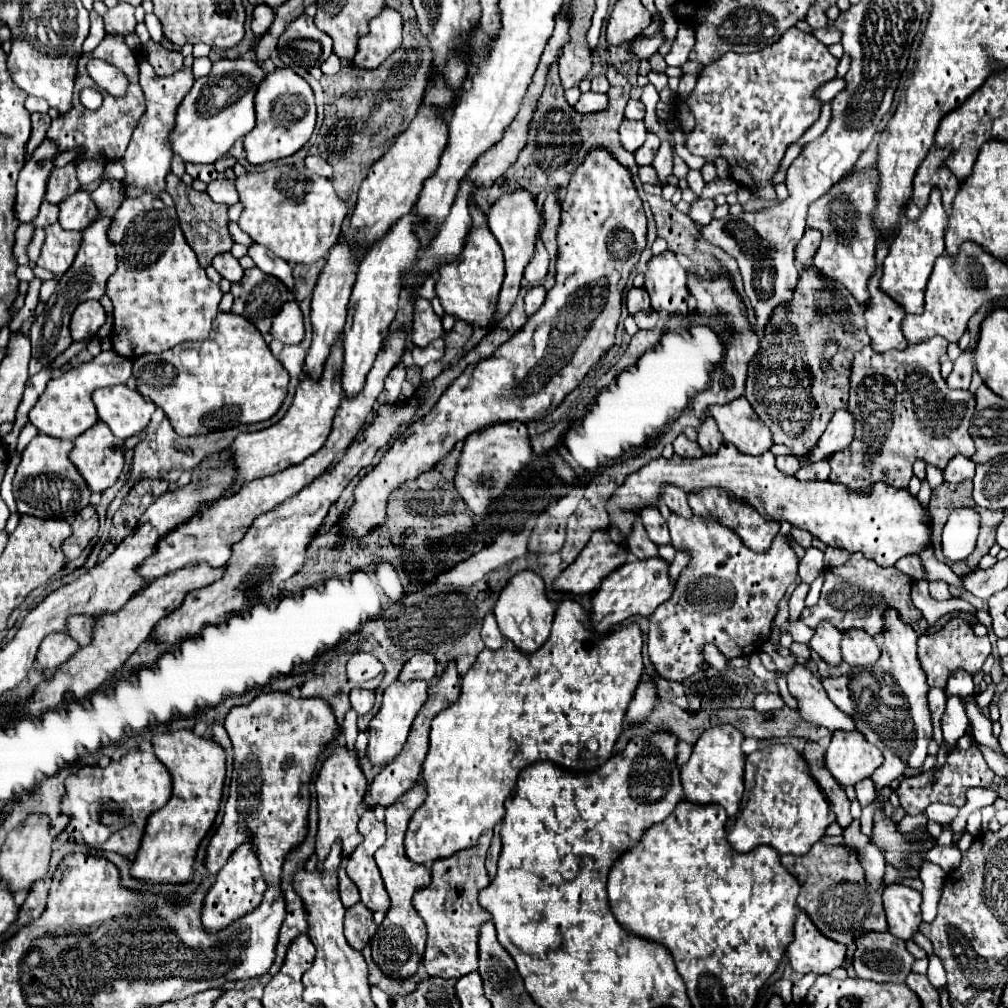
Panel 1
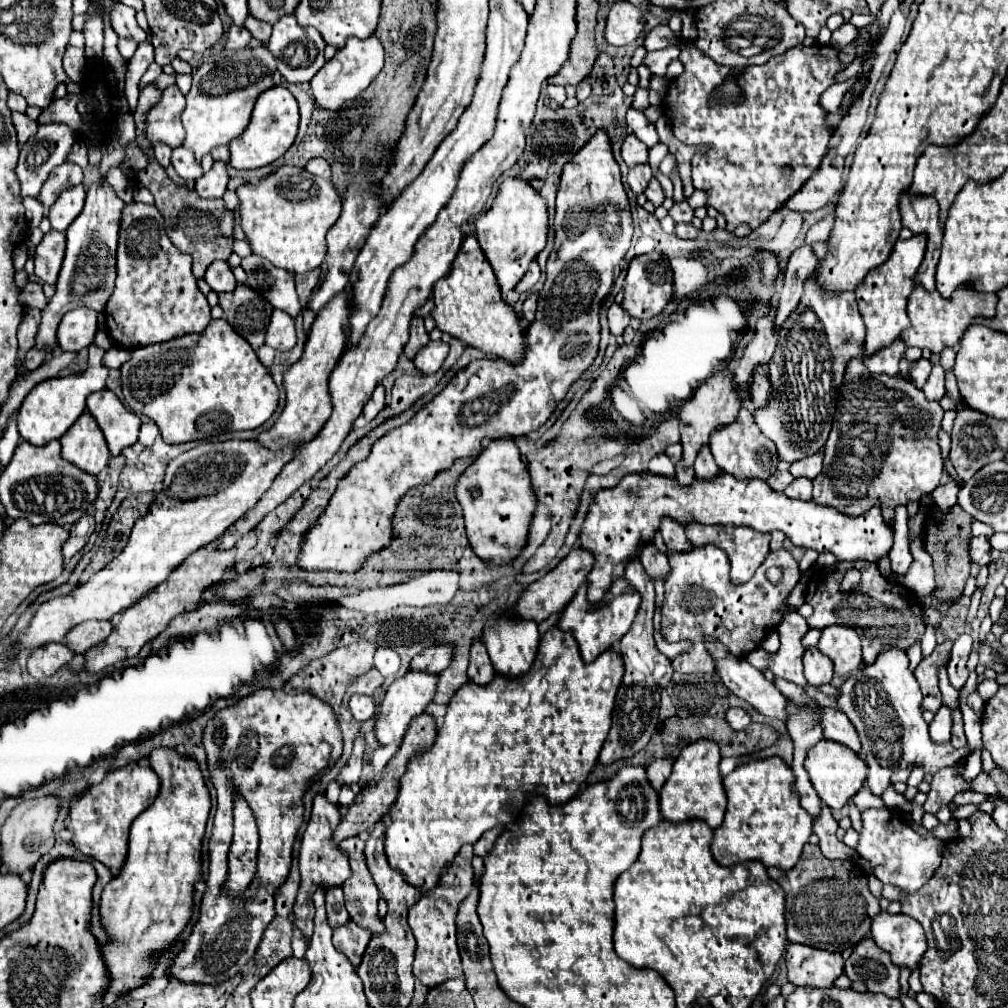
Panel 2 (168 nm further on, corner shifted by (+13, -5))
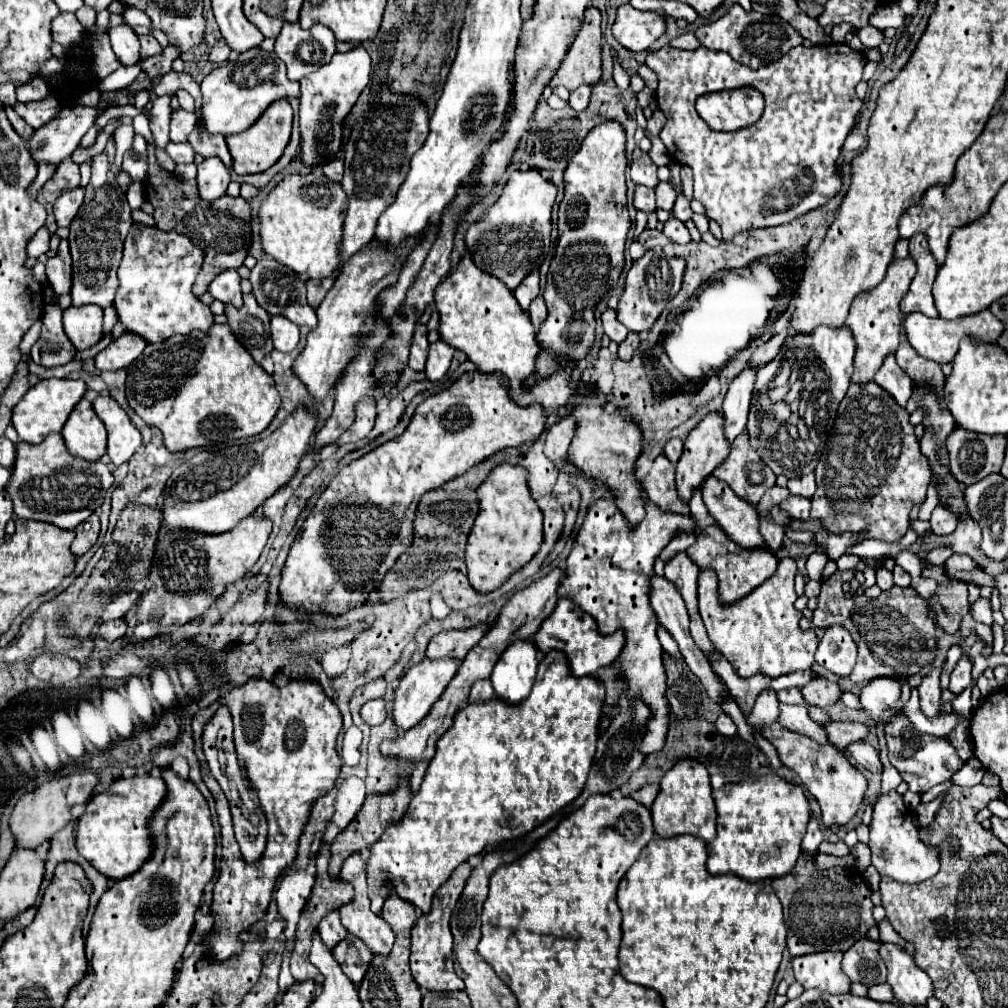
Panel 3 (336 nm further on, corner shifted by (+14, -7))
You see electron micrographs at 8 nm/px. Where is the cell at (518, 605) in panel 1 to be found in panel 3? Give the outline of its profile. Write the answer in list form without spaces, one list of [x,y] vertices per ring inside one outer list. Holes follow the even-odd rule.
[[[533,640],[513,642],[513,646],[509,646],[505,654],[501,654],[493,668],[491,682],[495,694],[511,704],[517,704],[527,698],[535,682],[537,664],[539,650]]]

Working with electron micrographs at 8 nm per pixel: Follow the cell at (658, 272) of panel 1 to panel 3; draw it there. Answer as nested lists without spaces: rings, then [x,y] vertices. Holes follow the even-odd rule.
[[[653,250],[645,252],[639,260],[633,262],[631,270],[627,272],[625,290],[617,306],[617,320],[633,332],[647,332],[659,318],[659,314],[665,310],[665,304],[679,292],[683,268],[683,258],[665,258],[663,254],[657,254]]]

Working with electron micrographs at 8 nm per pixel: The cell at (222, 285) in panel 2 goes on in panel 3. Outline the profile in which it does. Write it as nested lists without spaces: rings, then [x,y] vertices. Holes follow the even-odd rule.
[[[223,270],[209,286],[209,294],[215,298],[215,300],[221,300],[221,302],[229,302],[233,306],[241,306],[243,300],[241,300],[241,286],[239,286],[241,278],[237,274],[237,270]]]

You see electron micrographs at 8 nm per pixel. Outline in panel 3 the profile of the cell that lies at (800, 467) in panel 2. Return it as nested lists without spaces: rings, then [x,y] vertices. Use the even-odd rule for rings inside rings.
[[[815,474],[791,478],[789,484],[787,484],[787,488],[791,490],[791,494],[799,494],[799,496],[811,498],[815,494]]]

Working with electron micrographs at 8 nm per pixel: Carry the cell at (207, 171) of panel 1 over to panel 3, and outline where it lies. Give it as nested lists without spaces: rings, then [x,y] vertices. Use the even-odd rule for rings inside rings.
[[[181,142],[181,144],[167,144],[167,154],[171,156],[171,160],[175,164],[193,164],[195,160],[195,150],[191,148],[189,142]]]

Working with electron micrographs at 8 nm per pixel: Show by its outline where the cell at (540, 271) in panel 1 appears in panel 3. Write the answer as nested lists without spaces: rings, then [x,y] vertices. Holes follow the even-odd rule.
[[[539,272],[529,274],[529,278],[525,278],[525,282],[521,282],[521,286],[517,286],[517,290],[513,294],[515,294],[519,306],[523,310],[527,310],[531,300],[539,294]]]

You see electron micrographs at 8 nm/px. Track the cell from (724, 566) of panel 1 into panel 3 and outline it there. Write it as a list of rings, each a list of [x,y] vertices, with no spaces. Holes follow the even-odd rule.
[[[781,558],[775,574],[769,576],[765,584],[757,586],[737,604],[725,604],[717,594],[717,576],[713,574],[713,570],[699,570],[699,614],[703,618],[711,642],[733,664],[739,676],[749,678],[761,672],[771,678],[777,678],[795,670],[807,670],[813,664],[813,654],[819,640],[813,630],[799,630],[799,620],[803,618],[803,614],[793,606],[793,602],[797,600],[793,588],[795,574],[795,560]]]

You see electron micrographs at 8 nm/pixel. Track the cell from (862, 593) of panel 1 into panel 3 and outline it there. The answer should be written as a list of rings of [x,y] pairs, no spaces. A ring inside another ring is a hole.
[[[837,570],[831,578],[821,582],[821,592],[817,596],[817,608],[813,612],[811,624],[817,626],[817,628],[829,628],[833,624],[841,624],[851,632],[853,640],[859,646],[859,662],[855,664],[853,672],[849,674],[851,680],[869,682],[875,676],[905,678],[905,676],[917,674],[921,670],[921,666],[925,666],[927,662],[933,660],[933,652],[935,652],[935,646],[937,646],[935,624],[931,622],[931,618],[927,620],[925,602],[917,596],[917,592],[913,588],[895,586],[895,592],[881,592],[879,598],[845,598],[843,588],[841,588],[841,584],[843,584],[841,574],[855,574],[855,572],[853,570]]]

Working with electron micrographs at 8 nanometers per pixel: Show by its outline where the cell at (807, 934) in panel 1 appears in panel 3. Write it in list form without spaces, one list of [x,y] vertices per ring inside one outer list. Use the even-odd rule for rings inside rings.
[[[823,951],[793,958],[795,980],[803,988],[817,988],[829,994],[849,992],[851,980],[841,970],[841,951]]]

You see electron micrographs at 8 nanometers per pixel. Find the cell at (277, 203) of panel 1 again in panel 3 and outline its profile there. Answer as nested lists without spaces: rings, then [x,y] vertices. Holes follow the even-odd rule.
[[[319,168],[309,174],[285,176],[261,202],[259,236],[263,250],[277,262],[307,278],[331,276],[339,266],[337,248],[341,242],[341,226],[345,218],[347,196],[341,184],[329,182]]]

